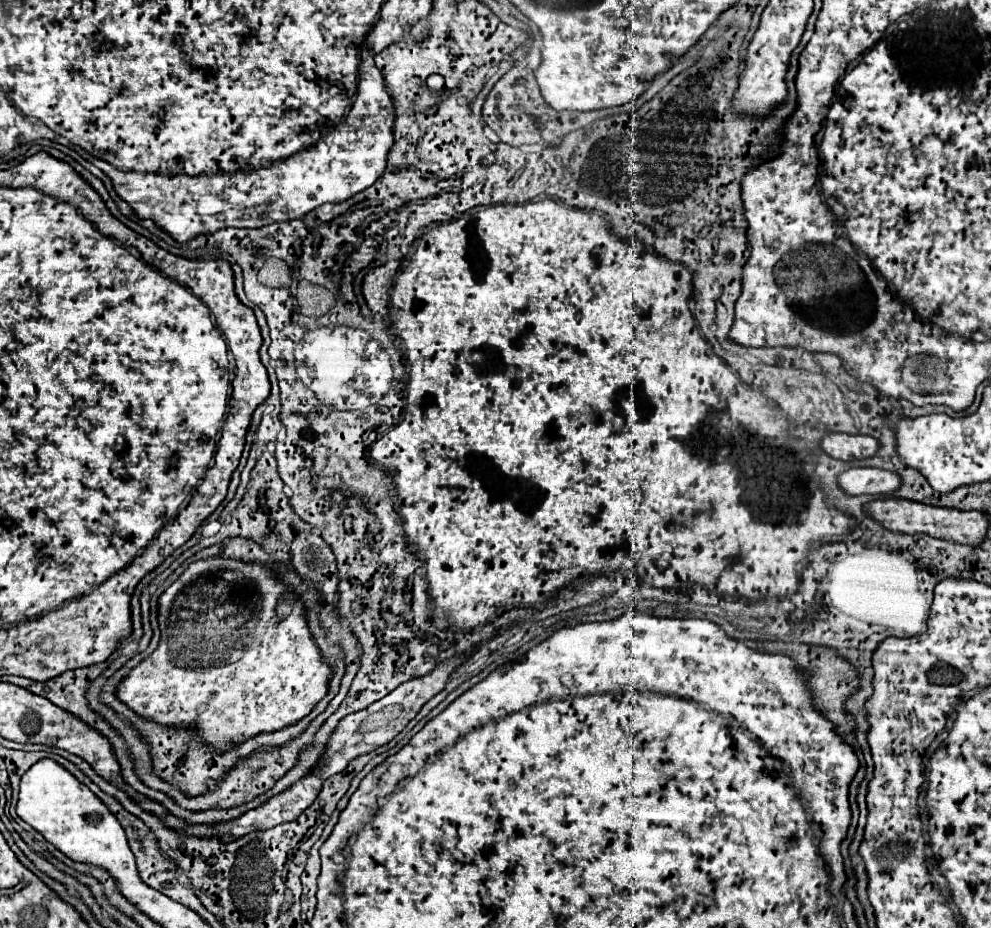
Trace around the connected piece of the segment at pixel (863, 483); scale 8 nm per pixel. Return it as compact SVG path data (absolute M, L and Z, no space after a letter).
M851 468L839 476L839 486L847 494L891 494L901 486L901 478L881 468Z

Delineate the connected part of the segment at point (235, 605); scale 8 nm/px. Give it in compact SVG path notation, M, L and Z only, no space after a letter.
M223 556L193 562L159 598L159 626L159 648L117 686L117 698L159 724L195 724L201 740L217 750L301 720L327 692L331 666L323 662L309 634L303 604L257 564Z

